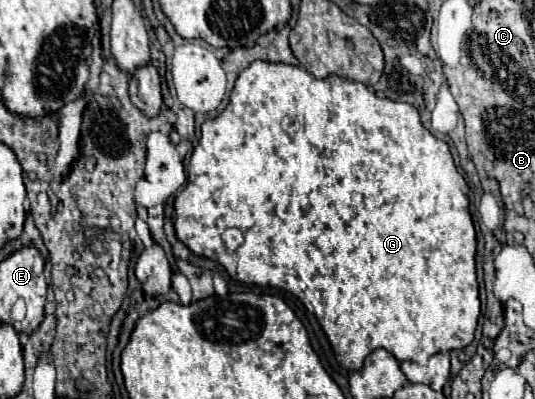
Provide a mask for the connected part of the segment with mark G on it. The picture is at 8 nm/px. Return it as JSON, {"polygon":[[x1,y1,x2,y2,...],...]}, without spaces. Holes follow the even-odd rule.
{"polygon":[[253,61,237,75,235,87,229,97,229,105,217,117,207,119,201,125,201,139,191,155,187,169,187,185,175,199,175,215,177,237,193,253,221,263,231,279,279,287,297,295,303,303,309,303,323,331,329,337,337,361,349,371,361,369,365,357,379,347,387,349,397,361,415,361,419,365,425,365,431,355,439,351,463,349,473,341,473,333,481,313,481,301,475,273,477,239,469,215,469,185,457,173,449,145,435,139,421,125,419,113,413,105,391,99,379,99,367,85,359,81,349,81,339,75,315,79,303,67],[227,227,241,229,245,237,245,241,237,247,235,253,227,253,221,239]]}

